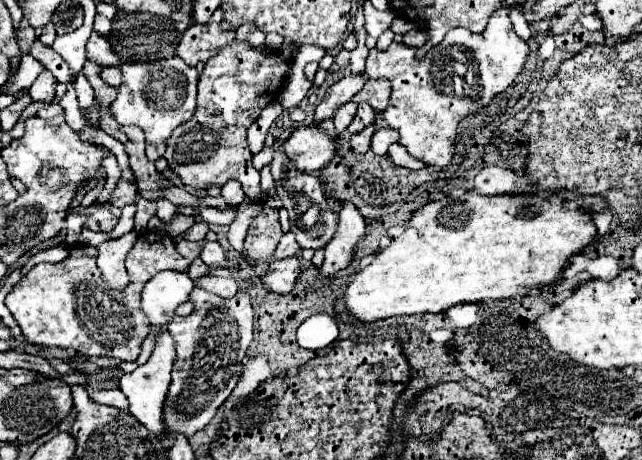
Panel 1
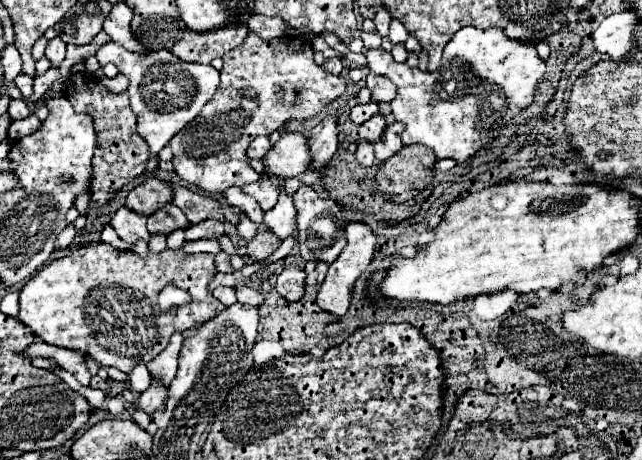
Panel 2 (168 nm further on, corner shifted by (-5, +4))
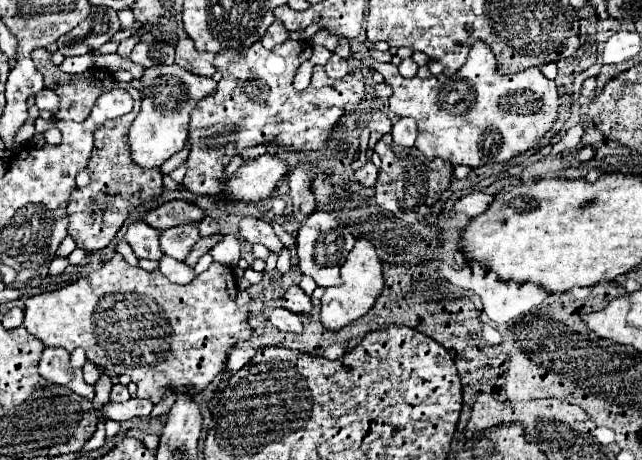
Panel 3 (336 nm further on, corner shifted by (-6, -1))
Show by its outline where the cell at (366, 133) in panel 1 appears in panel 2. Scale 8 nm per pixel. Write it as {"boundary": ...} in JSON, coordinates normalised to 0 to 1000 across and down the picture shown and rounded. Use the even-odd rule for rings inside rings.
{"boundary":[[[561,307],[558,320],[555,320],[555,346],[564,359],[583,359],[583,324],[579,324],[579,311]]]}

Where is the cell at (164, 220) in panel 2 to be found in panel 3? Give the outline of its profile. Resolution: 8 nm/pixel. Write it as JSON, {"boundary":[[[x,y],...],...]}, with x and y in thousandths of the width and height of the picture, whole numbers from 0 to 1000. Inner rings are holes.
{"boundary":[[[304,487],[273,491],[251,504],[251,543],[273,565],[288,565],[307,522],[310,522],[310,496]]]}

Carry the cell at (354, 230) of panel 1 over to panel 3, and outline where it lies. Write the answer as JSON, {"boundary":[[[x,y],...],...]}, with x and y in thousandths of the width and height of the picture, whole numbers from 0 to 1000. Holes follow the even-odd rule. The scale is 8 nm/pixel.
{"boundary":[[[559,517],[550,535],[550,543],[544,548],[540,557],[540,570],[531,578],[531,604],[534,604],[534,617],[525,622],[525,626],[509,626],[503,648],[500,648],[500,700],[509,717],[516,722],[525,722],[537,709],[544,709],[547,700],[553,700],[556,691],[569,687],[584,652],[593,643],[597,635],[597,583],[593,583],[593,565],[587,561],[587,548],[584,539],[569,522],[569,517]]]}

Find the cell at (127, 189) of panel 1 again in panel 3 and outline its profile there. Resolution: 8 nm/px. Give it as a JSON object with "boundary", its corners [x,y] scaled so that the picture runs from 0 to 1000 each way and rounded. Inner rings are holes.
{"boundary":[[[269,435],[260,439],[235,461],[229,461],[226,483],[245,500],[263,500],[269,491],[282,491],[285,483],[310,483],[310,474],[319,474],[319,461],[310,457],[304,443]]]}

